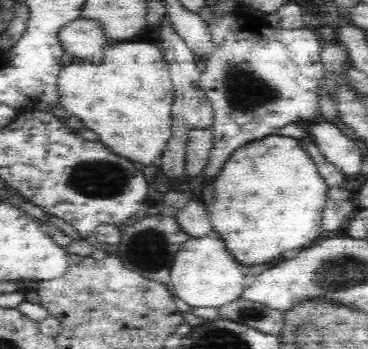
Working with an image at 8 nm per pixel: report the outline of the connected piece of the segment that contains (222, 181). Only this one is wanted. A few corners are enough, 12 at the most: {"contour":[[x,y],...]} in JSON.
{"contour":[[277,134],[227,160],[208,206],[241,266],[321,238],[327,183]]}

